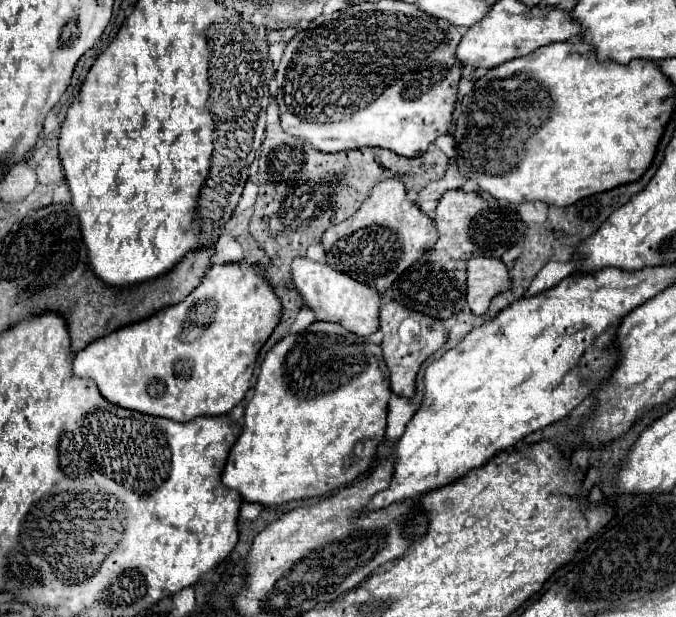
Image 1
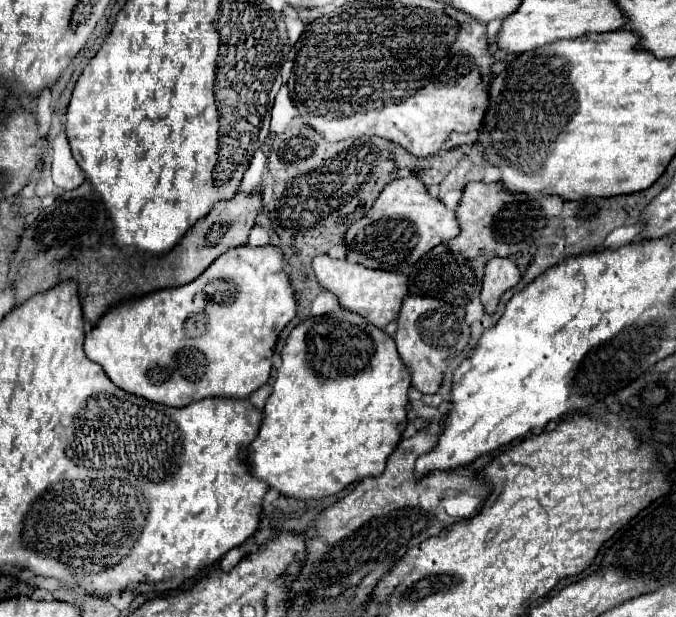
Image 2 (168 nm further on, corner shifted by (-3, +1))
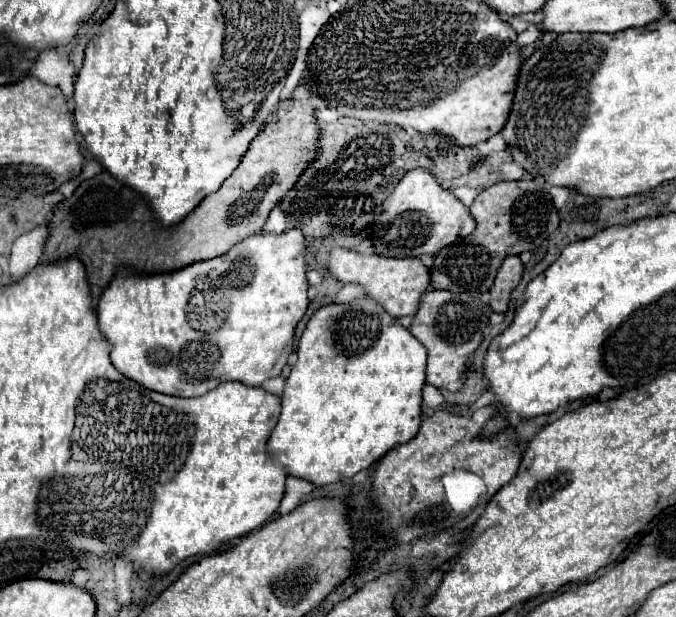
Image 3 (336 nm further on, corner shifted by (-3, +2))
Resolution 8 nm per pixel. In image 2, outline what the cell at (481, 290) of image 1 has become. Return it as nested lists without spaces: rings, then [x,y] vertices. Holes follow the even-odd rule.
[[[494,257],[492,261],[488,261],[488,269],[486,269],[484,285],[480,293],[480,301],[486,313],[494,313],[502,293],[514,287],[518,281],[520,281],[520,271],[512,259]]]

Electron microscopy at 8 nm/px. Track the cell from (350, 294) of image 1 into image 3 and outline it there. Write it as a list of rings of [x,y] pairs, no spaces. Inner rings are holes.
[[[334,248],[330,252],[326,270],[344,284],[360,284],[366,292],[366,298],[378,300],[378,304],[392,316],[392,318],[402,318],[408,314],[416,314],[420,294],[426,292],[430,286],[430,276],[428,268],[418,260],[418,258],[384,258],[378,254],[362,256],[346,248]]]

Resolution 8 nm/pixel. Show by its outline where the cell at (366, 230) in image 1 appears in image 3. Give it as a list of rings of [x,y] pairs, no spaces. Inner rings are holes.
[[[422,168],[406,172],[392,194],[384,200],[380,222],[374,228],[374,252],[392,258],[418,258],[422,254],[436,254],[440,248],[452,244],[456,238],[468,236],[476,228],[474,218],[450,190],[444,190],[436,178]]]

